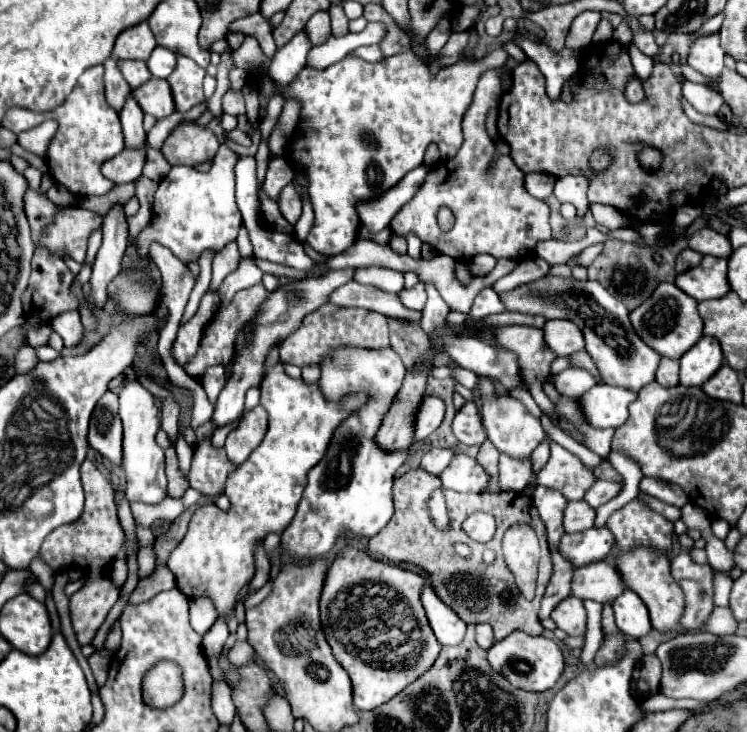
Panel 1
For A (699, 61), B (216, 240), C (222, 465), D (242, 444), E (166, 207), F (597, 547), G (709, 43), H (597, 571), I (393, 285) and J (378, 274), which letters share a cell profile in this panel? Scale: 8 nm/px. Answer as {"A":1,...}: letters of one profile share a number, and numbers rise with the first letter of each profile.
{"A":1,"B":2,"C":3,"D":4,"E":2,"F":5,"G":1,"H":6,"I":7,"J":7}

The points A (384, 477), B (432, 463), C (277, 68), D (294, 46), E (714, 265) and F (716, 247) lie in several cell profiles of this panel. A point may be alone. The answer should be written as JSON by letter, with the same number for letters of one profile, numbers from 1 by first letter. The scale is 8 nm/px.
{"A":1,"B":2,"C":3,"D":3,"E":4,"F":5}

